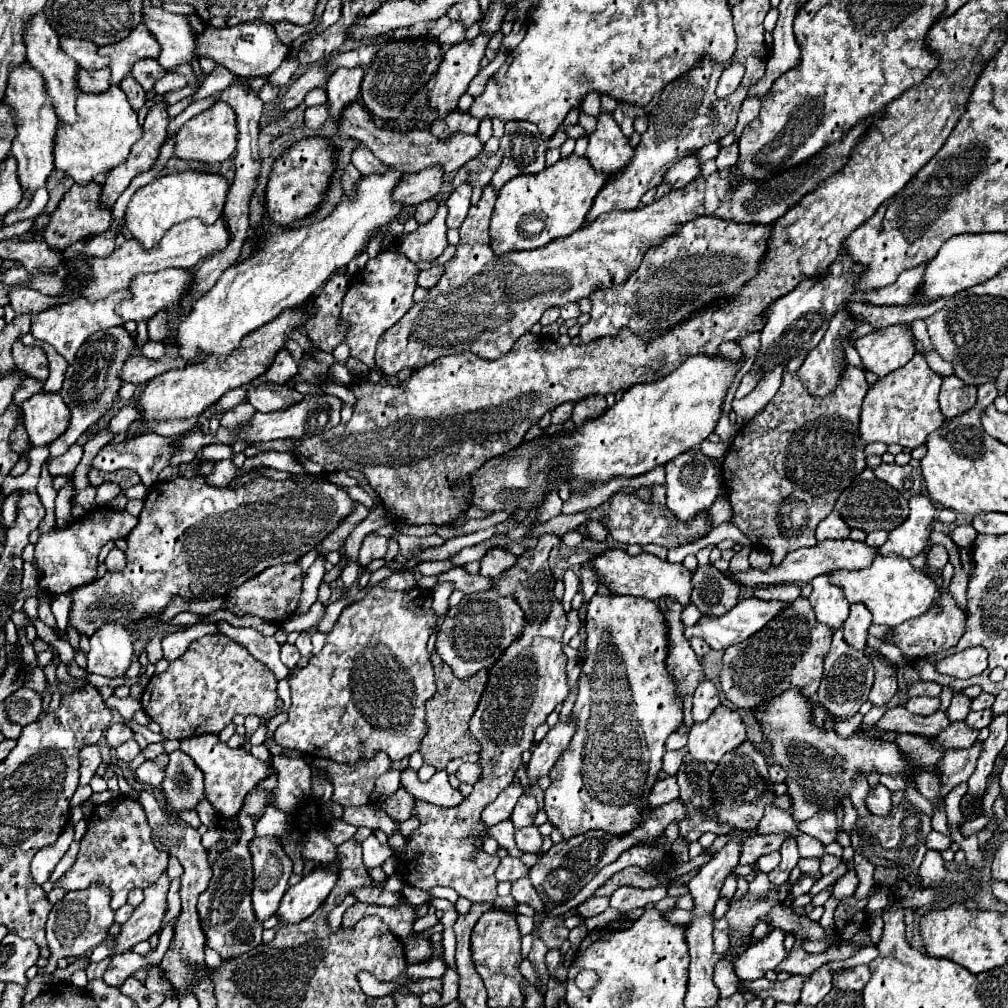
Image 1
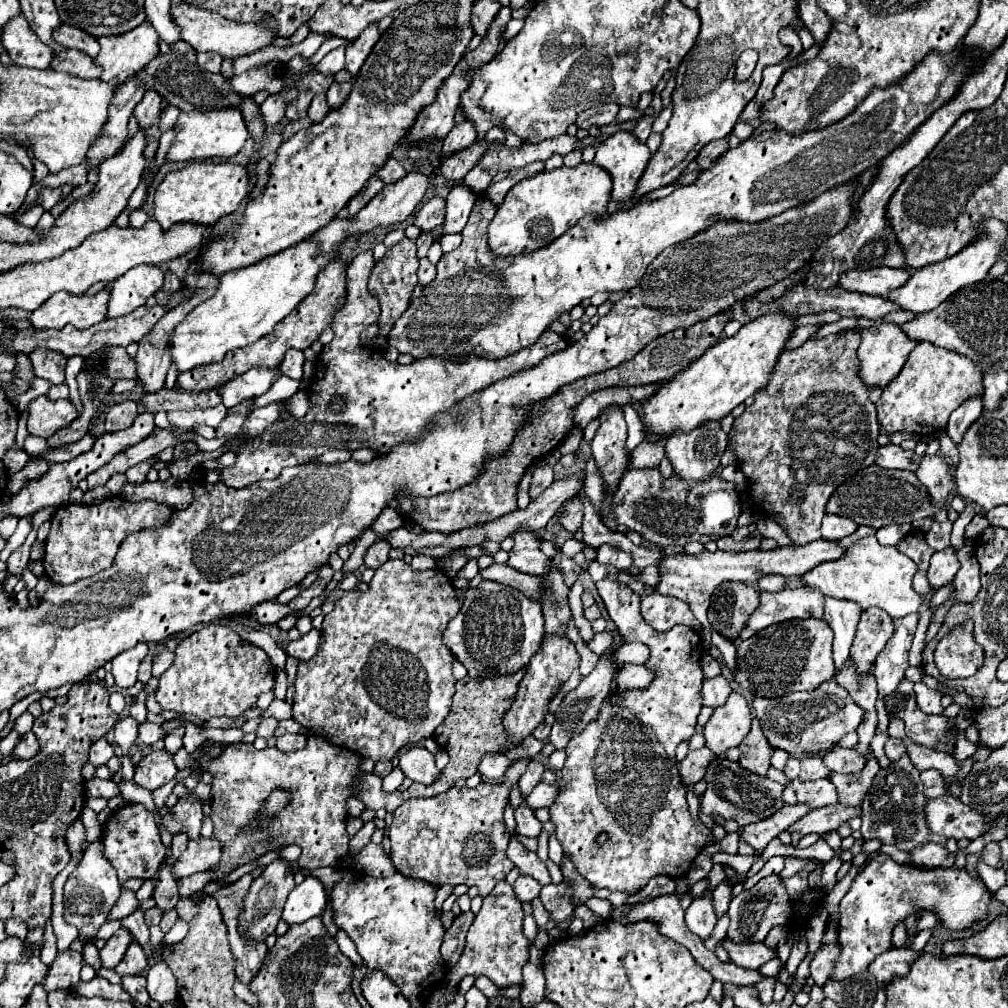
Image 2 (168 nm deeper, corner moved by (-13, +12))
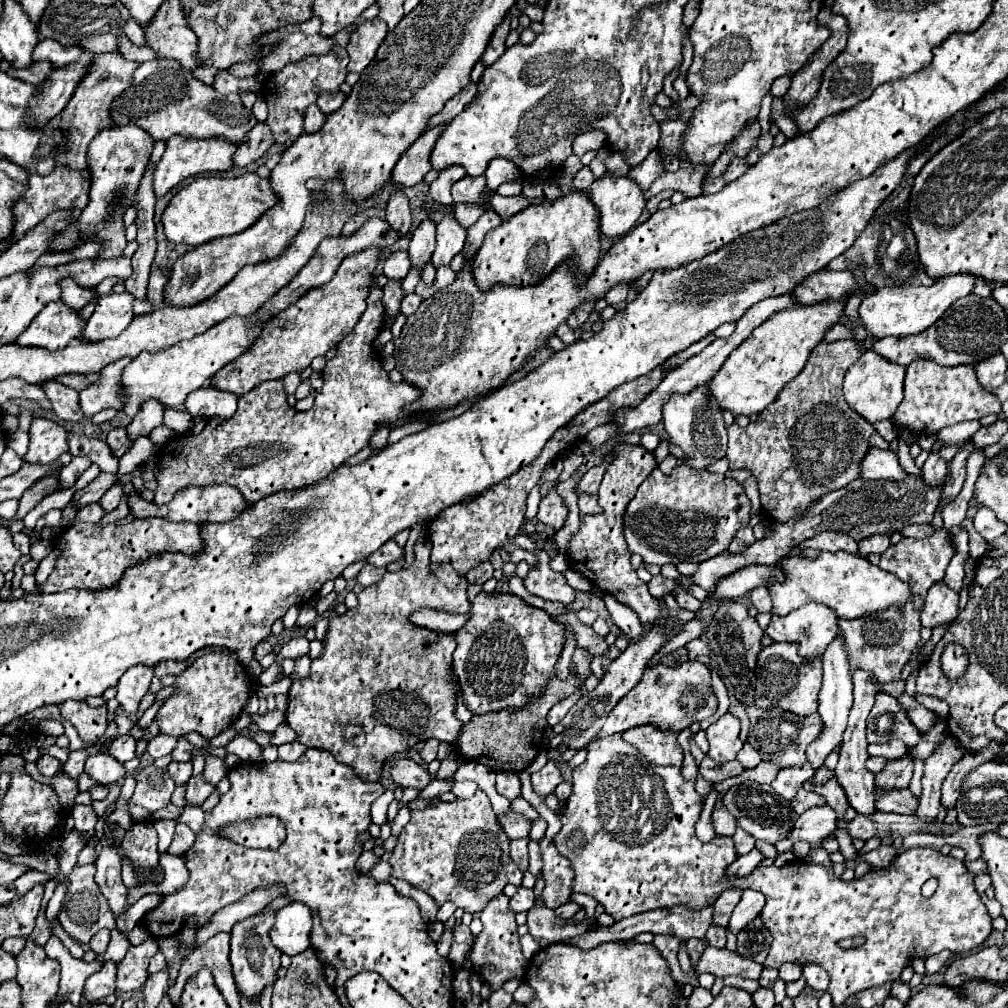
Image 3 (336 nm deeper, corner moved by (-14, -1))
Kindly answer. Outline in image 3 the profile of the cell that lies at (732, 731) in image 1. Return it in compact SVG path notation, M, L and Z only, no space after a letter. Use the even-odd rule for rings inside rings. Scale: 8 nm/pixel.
M733 714L721 716L715 724L711 724L707 732L709 740L709 758L715 762L731 762L735 760L737 752L743 748L743 740L739 738L741 722Z

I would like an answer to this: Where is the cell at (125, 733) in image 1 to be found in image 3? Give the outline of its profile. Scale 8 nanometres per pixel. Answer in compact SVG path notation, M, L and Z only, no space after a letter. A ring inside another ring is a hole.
M125 734L125 736L119 736L111 742L109 746L109 754L113 758L117 758L119 762L127 762L127 760L133 760L135 758L135 744L137 740L131 736L131 734Z

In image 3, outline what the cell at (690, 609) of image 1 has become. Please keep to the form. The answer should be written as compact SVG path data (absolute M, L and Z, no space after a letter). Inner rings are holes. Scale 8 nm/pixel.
M747 704L747 714L751 720L749 744L761 754L765 762L775 762L781 768L805 764L807 746L811 744L811 740L815 740L815 736L819 736L819 732L823 732L823 720L819 720L819 712L811 716L795 716L793 712L787 712L781 708L763 710L763 708L757 708L755 704Z

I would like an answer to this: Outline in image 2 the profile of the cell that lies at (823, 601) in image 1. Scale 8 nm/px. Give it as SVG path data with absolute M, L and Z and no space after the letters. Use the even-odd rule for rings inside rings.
M826 599L824 621L834 631L834 667L836 673L848 663L850 647L856 637L856 625L860 621L862 609L856 603L840 601L840 599Z

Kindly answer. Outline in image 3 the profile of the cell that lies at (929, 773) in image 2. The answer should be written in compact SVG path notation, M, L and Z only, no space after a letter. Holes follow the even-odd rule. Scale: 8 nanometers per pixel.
M909 788L893 790L889 794L881 794L881 798L875 802L875 808L883 812L895 812L895 814L917 814L919 798Z

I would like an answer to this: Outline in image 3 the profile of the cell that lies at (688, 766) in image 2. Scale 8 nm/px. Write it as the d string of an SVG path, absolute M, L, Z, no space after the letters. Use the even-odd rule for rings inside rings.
M705 756L705 760L699 764L699 774L701 774L707 782L711 782L711 784L723 782L723 780L733 778L733 776L739 776L743 770L745 770L745 768L743 768L737 760L727 762L727 764L717 764L717 762L713 762L709 756Z

